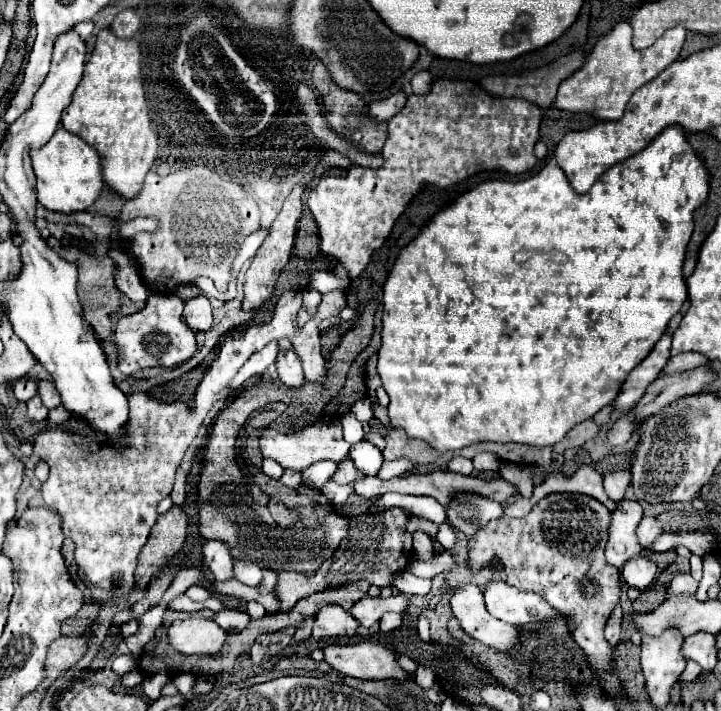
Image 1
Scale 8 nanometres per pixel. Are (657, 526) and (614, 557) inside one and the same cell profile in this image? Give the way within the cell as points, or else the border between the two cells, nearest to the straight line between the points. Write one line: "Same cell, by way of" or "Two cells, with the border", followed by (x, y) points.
Two cells, with the border (644, 548), (639, 543), (636, 530), (639, 526), (639, 523), (645, 518)

